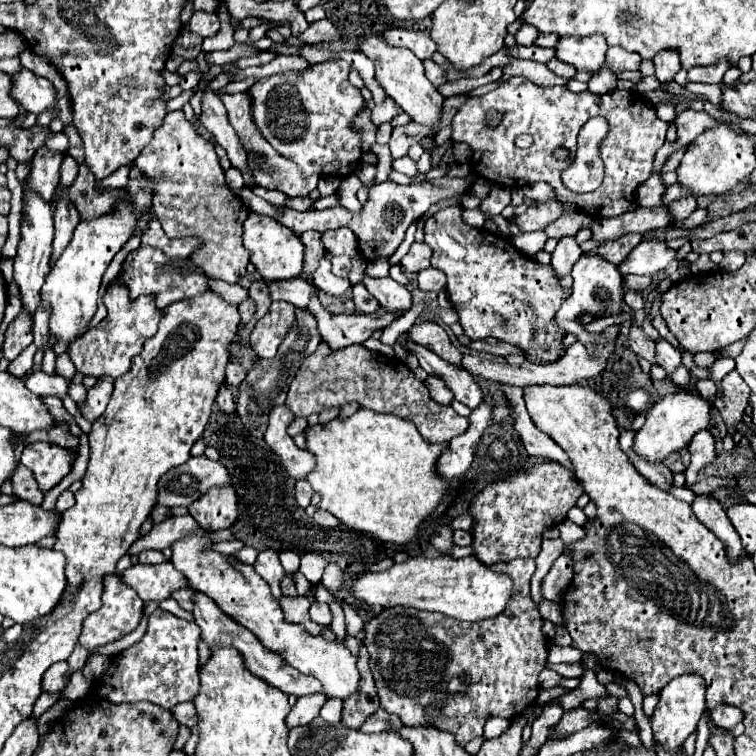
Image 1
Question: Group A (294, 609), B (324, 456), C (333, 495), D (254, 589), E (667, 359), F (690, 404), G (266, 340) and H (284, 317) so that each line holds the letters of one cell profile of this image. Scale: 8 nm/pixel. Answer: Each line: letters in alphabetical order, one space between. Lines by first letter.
A
B C
D
E
F
G H

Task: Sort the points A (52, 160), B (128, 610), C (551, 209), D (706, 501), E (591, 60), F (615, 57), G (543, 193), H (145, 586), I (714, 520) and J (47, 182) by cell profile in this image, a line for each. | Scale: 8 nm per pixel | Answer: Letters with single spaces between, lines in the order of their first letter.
A J
B
C
D I
E
F
G
H

